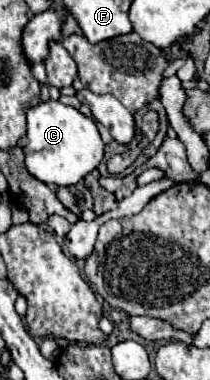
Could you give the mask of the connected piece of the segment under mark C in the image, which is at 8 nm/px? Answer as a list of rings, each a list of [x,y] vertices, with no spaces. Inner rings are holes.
[[[40,102],[28,110],[28,134],[24,154],[28,172],[44,182],[56,186],[78,184],[86,174],[98,168],[104,158],[104,142],[92,118],[86,118],[72,106],[62,102]]]

